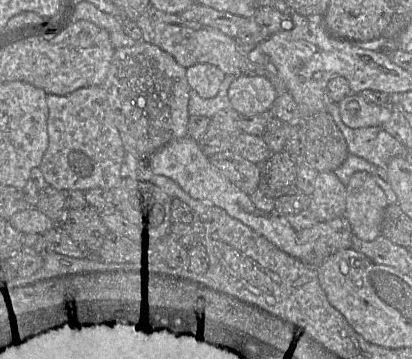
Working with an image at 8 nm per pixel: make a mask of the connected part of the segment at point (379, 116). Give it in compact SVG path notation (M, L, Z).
M352 93L337 103L342 121L351 128L380 127L391 117L390 106L368 103Z

